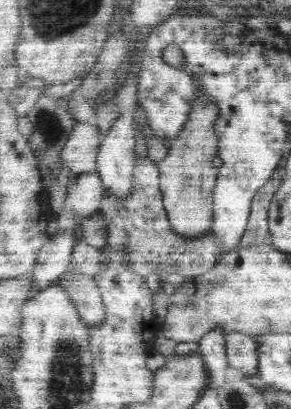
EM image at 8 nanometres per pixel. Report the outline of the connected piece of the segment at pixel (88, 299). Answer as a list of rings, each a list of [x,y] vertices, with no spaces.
[[[70,271],[62,274],[58,280],[86,325],[93,326],[104,319],[105,307],[102,307],[102,298],[92,276]]]

